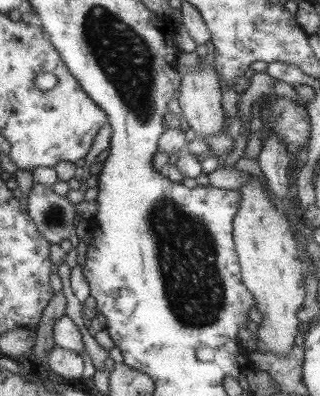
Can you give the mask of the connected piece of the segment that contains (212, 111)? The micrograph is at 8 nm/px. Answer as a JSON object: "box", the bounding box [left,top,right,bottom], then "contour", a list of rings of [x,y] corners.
{"box":[177,45,225,140],"contour":[[[196,45],[194,53],[198,55],[199,70],[181,76],[181,86],[180,90],[178,90],[177,103],[179,104],[181,117],[186,121],[188,128],[196,132],[196,137],[204,140],[204,138],[214,136],[214,134],[218,134],[222,130],[225,117],[222,106],[220,105],[220,96],[222,94],[219,90],[217,77],[211,70],[212,66],[205,59],[205,55],[209,53],[208,48],[205,45]]]}

